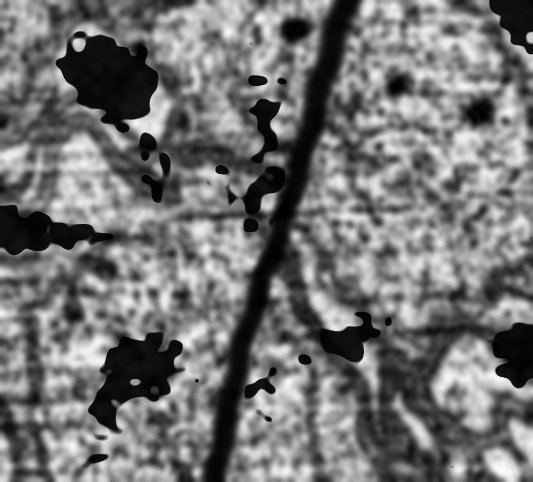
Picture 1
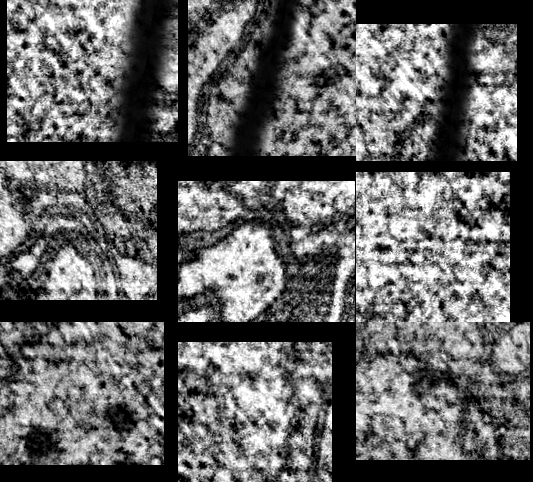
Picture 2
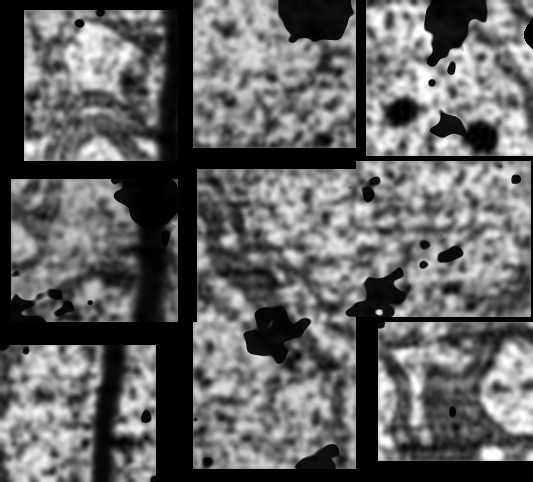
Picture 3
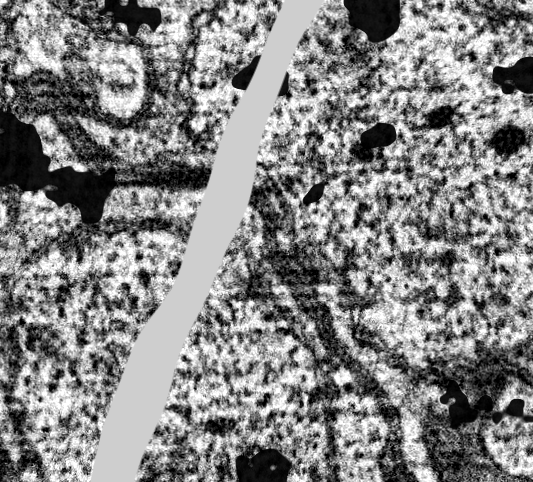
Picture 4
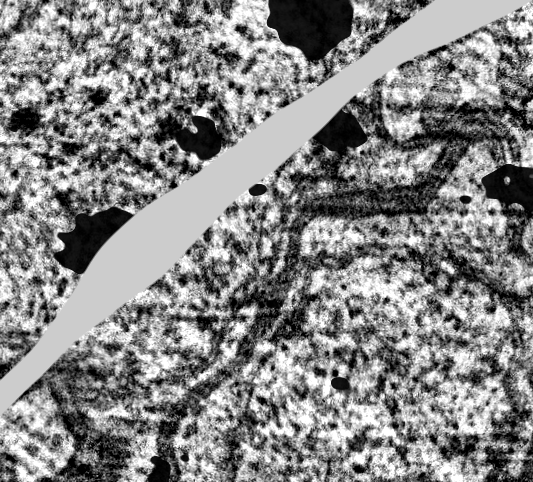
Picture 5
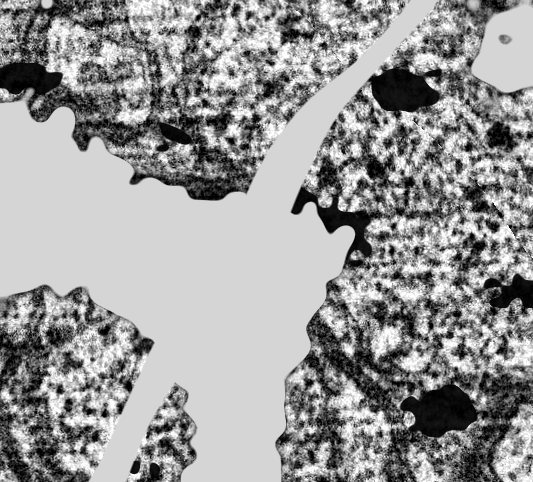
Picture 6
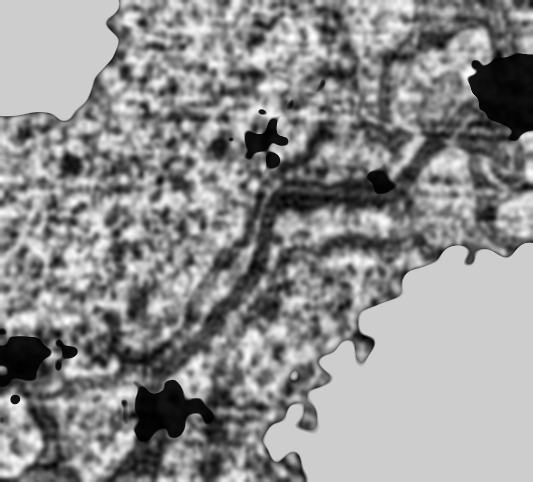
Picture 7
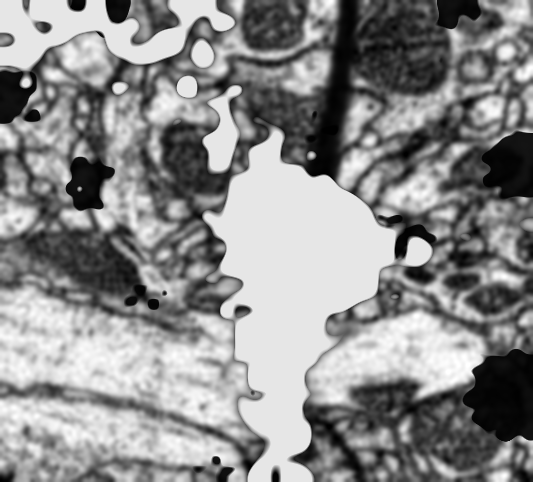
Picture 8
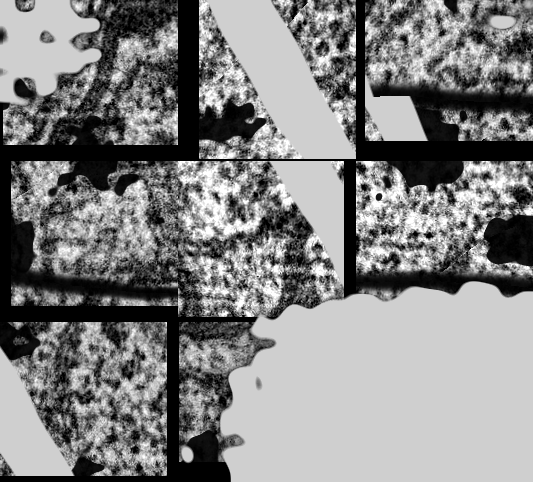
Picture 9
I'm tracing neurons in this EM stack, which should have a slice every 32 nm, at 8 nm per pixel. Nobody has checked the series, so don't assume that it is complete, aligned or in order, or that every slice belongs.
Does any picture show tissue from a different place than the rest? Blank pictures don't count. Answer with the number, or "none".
8

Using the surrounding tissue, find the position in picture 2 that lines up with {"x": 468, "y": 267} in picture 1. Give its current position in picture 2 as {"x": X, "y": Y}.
{"x": 398, "y": 303}

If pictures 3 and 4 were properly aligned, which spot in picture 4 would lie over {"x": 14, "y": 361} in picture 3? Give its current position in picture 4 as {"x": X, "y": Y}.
{"x": 17, "y": 323}

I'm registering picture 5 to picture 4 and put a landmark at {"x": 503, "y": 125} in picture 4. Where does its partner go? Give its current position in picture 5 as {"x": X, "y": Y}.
{"x": 36, "y": 106}

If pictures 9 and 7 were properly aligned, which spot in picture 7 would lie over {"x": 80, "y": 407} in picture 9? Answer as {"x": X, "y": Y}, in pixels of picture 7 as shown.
{"x": 245, "y": 422}

